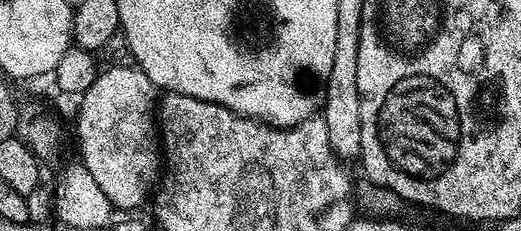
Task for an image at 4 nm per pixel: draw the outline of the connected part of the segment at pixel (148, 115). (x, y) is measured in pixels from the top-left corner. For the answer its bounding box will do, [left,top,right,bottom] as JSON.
[78,66,164,209]

